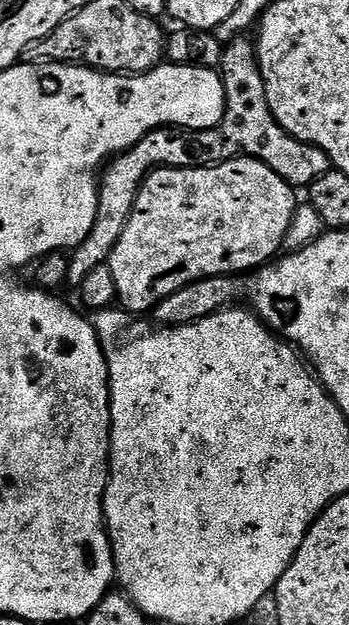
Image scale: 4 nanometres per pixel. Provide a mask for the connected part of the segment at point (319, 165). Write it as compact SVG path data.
M240 38L226 45L218 71L223 78L227 105L217 127L206 127L202 130L158 128L141 138L141 142L137 142L126 152L120 152L102 169L97 218L85 242L81 242L70 253L66 281L68 285L77 286L85 282L85 277L97 270L97 266L110 261L113 246L121 242L121 234L125 234L129 214L133 214L139 188L156 168L214 166L232 158L249 156L269 166L269 170L276 172L286 184L296 190L310 189L312 182L321 178L321 174L332 171L331 160L320 148L293 138L279 125L277 118L273 118L269 102L265 98L265 82L259 73L255 46L250 39L247 41L247 38Z

